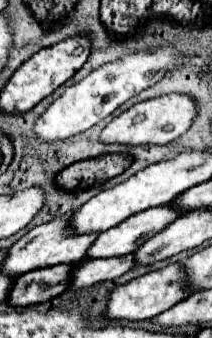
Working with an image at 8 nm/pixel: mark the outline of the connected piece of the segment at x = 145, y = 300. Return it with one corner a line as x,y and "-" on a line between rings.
175,263
175,265
167,265
159,271
151,271
143,277
137,277
125,285
115,287
107,297
103,317
111,319
111,321
113,319
127,319
127,321
151,319
151,317
167,311
169,307
173,307
181,299
185,299
181,295
181,267
177,267
177,263

